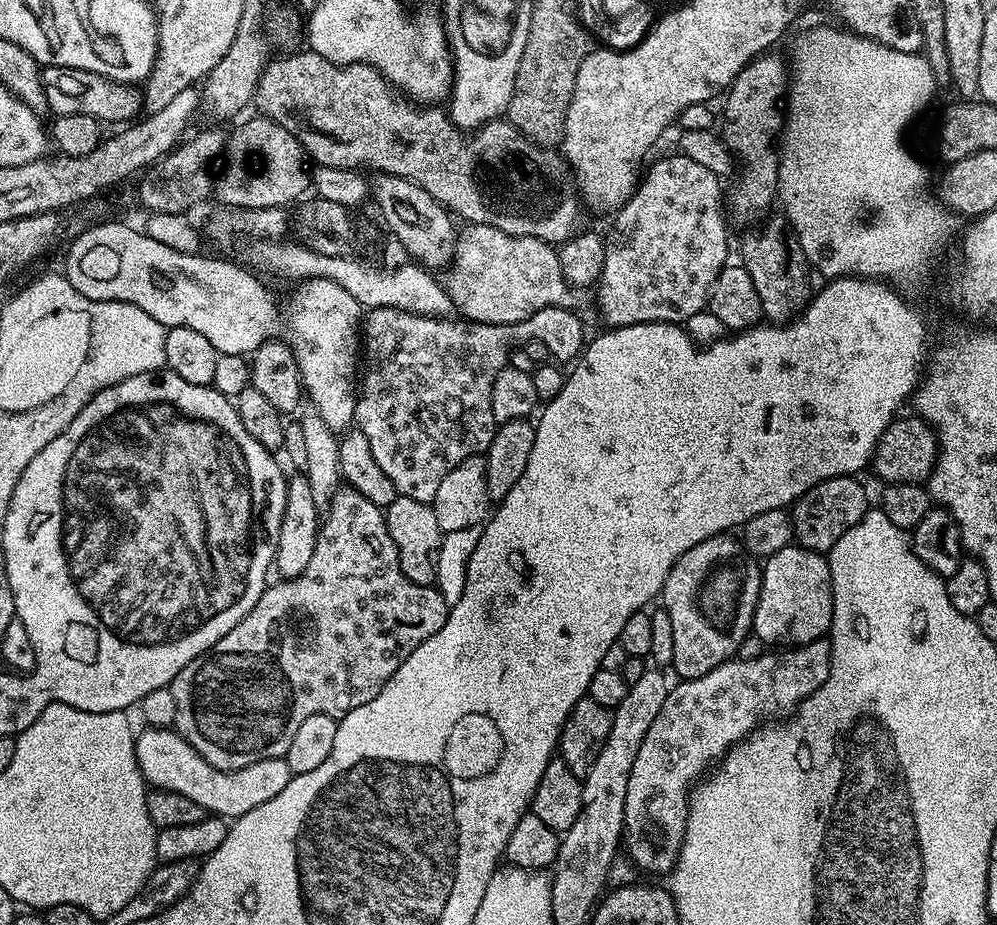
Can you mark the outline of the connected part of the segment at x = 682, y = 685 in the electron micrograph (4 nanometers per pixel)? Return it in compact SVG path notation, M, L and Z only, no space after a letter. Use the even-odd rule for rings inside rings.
M827 639L815 640L809 644L801 644L799 646L789 647L787 650L768 650L765 656L760 656L757 660L740 660L741 658L729 658L722 666L714 666L714 670L710 670L710 674L702 674L702 678L694 678L693 680L680 680L679 683L669 691L666 702L662 705L662 710L658 713L658 718L654 718L654 722L650 726L650 730L646 730L646 738L642 738L642 750L638 750L638 758L634 758L634 770L630 770L630 782L626 786L626 806L624 807L624 834L622 837L623 851L628 851L627 859L631 861L637 869L640 868L644 872L661 872L667 874L672 871L672 867L676 865L676 859L680 853L680 847L684 841L686 834L686 818L688 817L688 798L690 789L713 767L714 762L719 761L725 754L730 751L733 744L739 744L741 740L745 740L750 733L755 732L761 723L760 716L768 716L764 718L776 718L779 712L783 714L791 713L799 708L803 700L807 696L812 696L823 684L830 674L830 666L832 665L832 646Z

